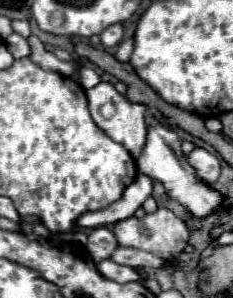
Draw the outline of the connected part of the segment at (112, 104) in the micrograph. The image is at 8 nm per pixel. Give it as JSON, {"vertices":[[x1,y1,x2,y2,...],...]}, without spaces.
{"vertices":[[101,82,95,88,87,90,87,100,89,100,89,110,99,128,103,128,115,142,121,142,133,158,139,158,143,146,145,146,145,122,143,122,143,112,145,106,139,102,131,102,127,96,119,94,111,84]]}

